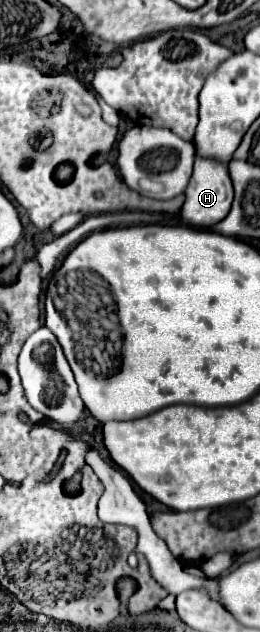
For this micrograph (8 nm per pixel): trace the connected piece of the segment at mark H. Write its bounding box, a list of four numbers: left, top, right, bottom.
[180,157,232,229]

